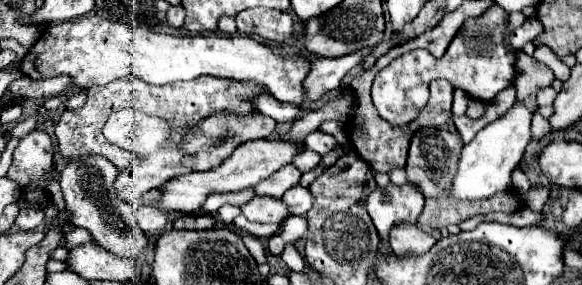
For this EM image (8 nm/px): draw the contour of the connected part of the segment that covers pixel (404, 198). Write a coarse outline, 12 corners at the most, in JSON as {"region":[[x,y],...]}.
{"region":[[413,184],[377,186],[367,212],[381,236],[415,224],[423,194]]}

